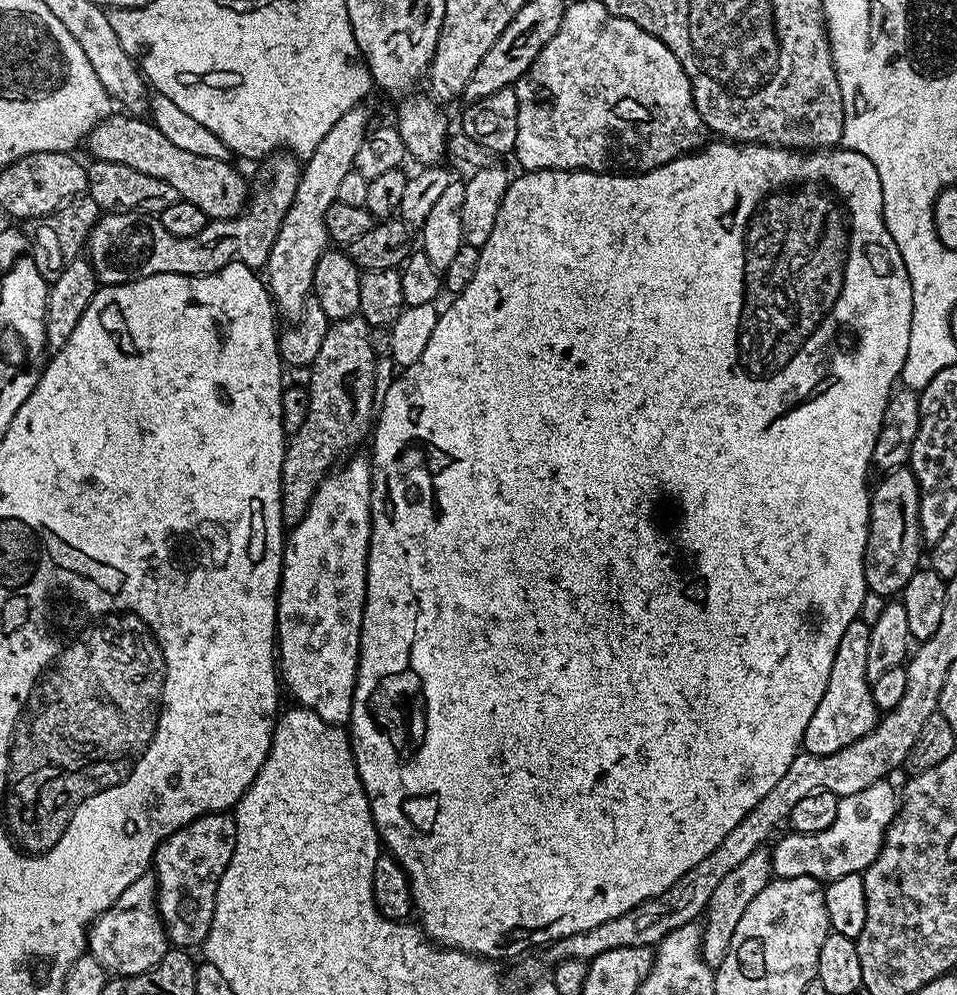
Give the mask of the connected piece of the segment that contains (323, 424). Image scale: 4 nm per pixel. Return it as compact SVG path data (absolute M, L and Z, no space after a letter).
M359 314L328 325L326 339L318 350L318 358L314 358L307 373L309 376L308 380L306 379L306 387L310 394L310 414L306 414L306 422L302 422L302 430L291 433L284 449L280 479L280 513L284 516L285 525L297 524L304 517L324 477L337 467L341 457L356 450L351 448L358 447L363 440L365 443L373 431L378 392L376 396L376 352L372 349L371 336L374 336L373 329L368 327L363 316Z

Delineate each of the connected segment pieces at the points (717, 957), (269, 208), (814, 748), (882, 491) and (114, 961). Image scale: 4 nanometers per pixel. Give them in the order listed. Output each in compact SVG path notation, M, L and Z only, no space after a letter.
M767 847L754 850L750 858L745 858L727 878L722 881L713 896L710 897L708 910L702 920L702 931L700 933L700 953L704 955L704 961L713 970L722 966L726 954L730 950L730 938L734 938L734 929L738 927L738 921L742 914L746 914L746 906L762 894L762 890L773 879L772 854Z
M277 150L271 156L264 157L255 165L256 173L250 176L250 199L244 211L229 220L211 221L202 234L194 234L194 238L174 238L174 234L162 227L159 218L146 212L104 212L99 222L92 227L86 245L86 258L96 271L97 281L105 285L125 284L154 274L205 276L227 264L245 264L248 268L263 269L270 258L274 238L278 238L278 230L282 230L282 218L286 218L290 202L294 202L294 190L298 190L301 167L297 156L287 150Z
M859 618L846 626L846 634L842 634L842 642L838 642L838 654L834 654L834 666L830 666L830 682L826 682L826 694L822 694L822 702L818 702L818 710L814 710L814 718L810 718L810 726L804 731L803 751L815 756L834 754L850 742L870 734L870 730L878 723L878 709L872 697L872 686L866 674L866 654L870 646L870 625Z
M896 468L883 477L880 485L871 489L870 522L864 555L864 577L868 591L885 598L901 595L910 578L921 567L920 523L918 522L918 482L912 469Z
M152 874L130 882L130 886L118 894L118 902L88 925L87 955L96 958L112 978L149 972L169 951L170 941L156 908L156 877Z

